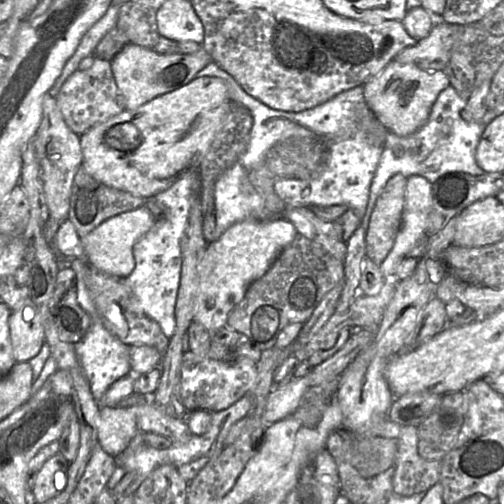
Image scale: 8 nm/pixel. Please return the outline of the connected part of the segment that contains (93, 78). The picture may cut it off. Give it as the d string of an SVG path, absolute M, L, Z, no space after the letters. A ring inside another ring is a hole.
M96 57L89 69L78 69L65 81L56 100L65 123L79 136L125 110L124 99L117 87L111 62Z

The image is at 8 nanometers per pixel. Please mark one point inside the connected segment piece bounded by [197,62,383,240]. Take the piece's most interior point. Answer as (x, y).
(321, 156)

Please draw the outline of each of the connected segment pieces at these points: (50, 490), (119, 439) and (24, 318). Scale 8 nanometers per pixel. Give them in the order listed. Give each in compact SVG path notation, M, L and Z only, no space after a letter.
M59 452L43 463L37 473L32 476L35 503L44 503L63 490L68 465L67 460Z
M136 406L100 408L98 443L111 456L123 453L138 433Z
M30 297L12 311L8 324L16 363L28 362L40 352L45 342L42 319Z

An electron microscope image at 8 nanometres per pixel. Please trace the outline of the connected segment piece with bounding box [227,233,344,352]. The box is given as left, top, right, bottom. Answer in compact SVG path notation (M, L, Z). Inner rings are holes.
M297 233L268 271L248 287L244 298L229 314L227 326L245 335L261 352L271 349L283 328L292 323L305 323L323 297L338 283L343 282L343 277L343 261Z

